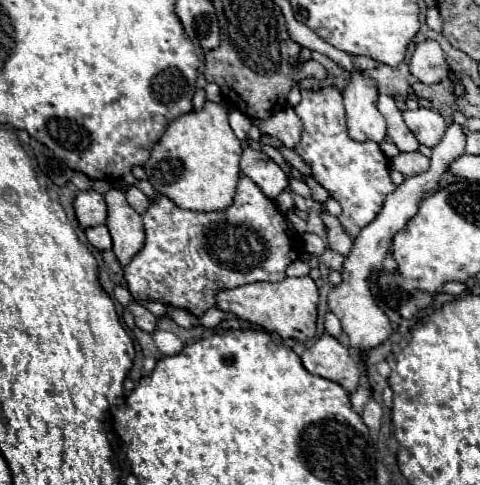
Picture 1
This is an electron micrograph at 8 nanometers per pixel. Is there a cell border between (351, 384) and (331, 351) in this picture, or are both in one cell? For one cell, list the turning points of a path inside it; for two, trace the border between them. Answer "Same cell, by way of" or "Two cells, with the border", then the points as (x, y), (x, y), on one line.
Same cell, by way of (345, 366)

